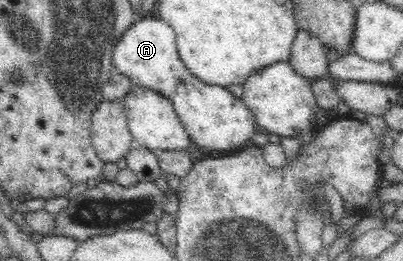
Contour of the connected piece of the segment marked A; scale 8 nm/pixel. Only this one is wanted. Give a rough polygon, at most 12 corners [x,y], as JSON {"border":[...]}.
{"border":[[139,17],[114,70],[169,98],[192,143],[239,149],[259,131],[242,98],[187,70],[175,31]]}

